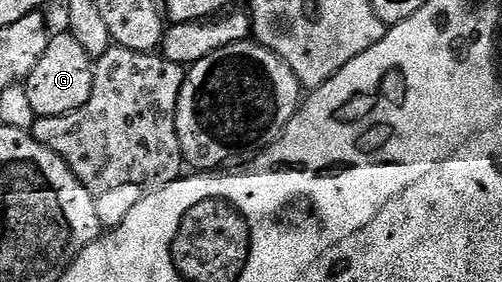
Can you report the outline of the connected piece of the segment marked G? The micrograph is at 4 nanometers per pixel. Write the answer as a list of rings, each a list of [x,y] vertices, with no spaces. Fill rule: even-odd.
[[[61,30],[49,41],[47,50],[43,50],[43,58],[35,62],[35,70],[23,82],[27,90],[27,99],[31,101],[31,110],[40,118],[43,116],[65,116],[69,112],[79,110],[91,98],[93,93],[94,57],[79,46],[79,41],[69,33]]]

